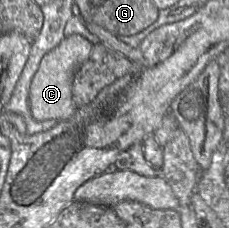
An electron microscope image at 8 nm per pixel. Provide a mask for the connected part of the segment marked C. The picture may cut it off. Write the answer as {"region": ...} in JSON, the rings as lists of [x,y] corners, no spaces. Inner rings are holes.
{"region":[[[81,35],[65,37],[55,48],[46,53],[32,78],[29,89],[29,106],[36,121],[69,119],[77,107],[72,99],[72,83],[77,68],[88,59],[93,44]]]}

